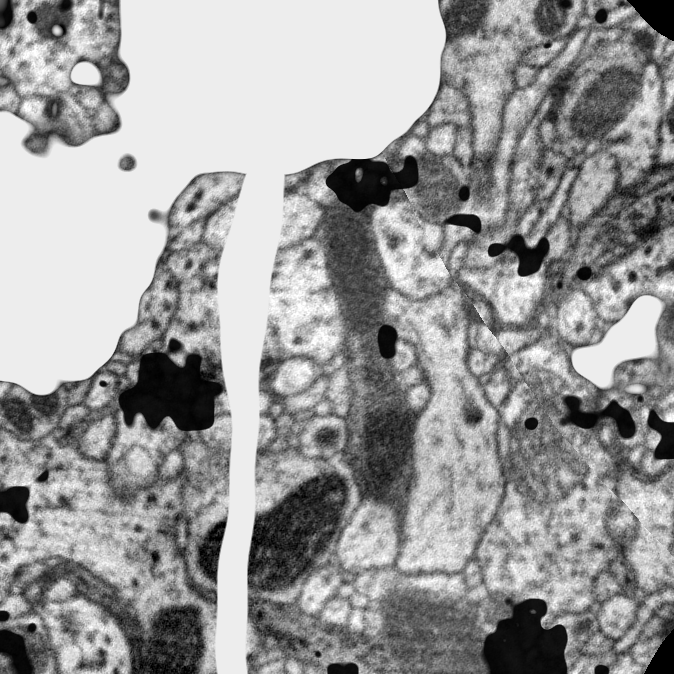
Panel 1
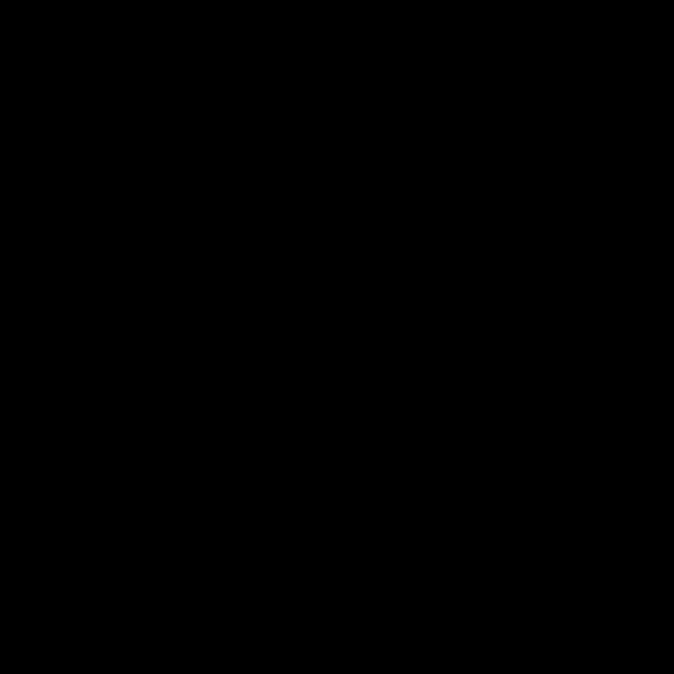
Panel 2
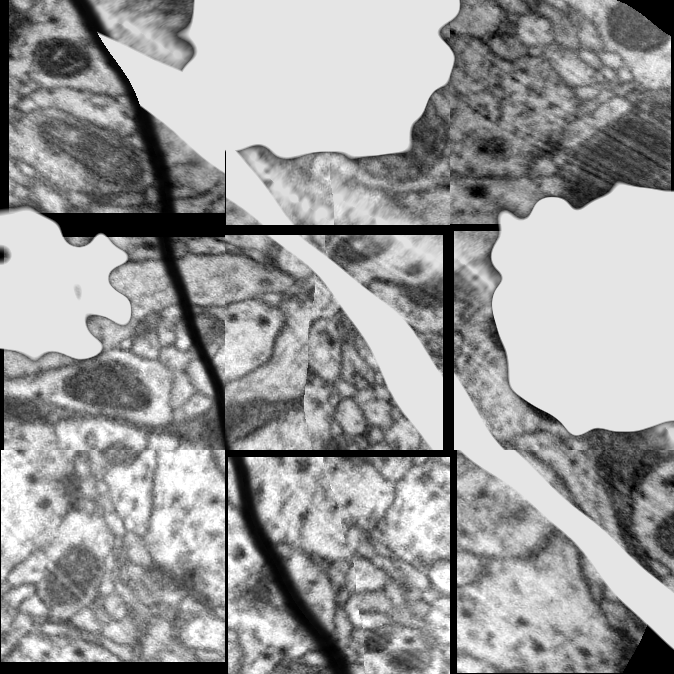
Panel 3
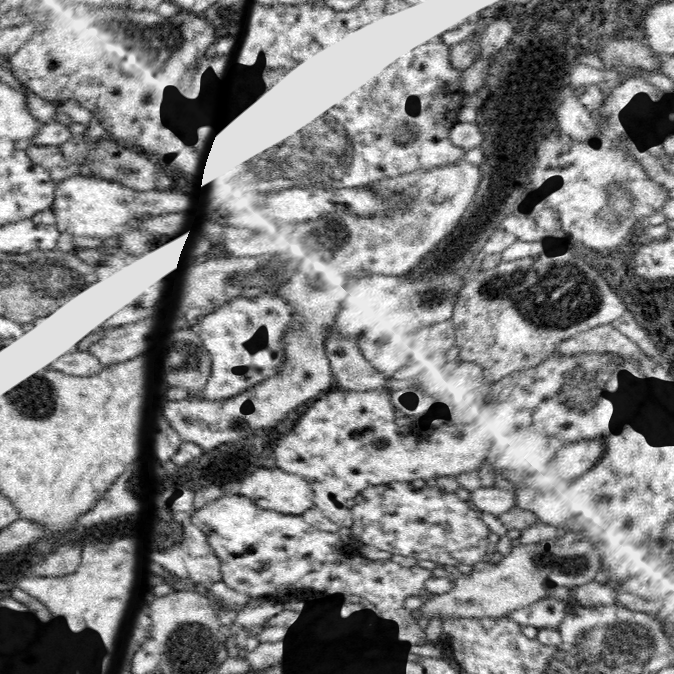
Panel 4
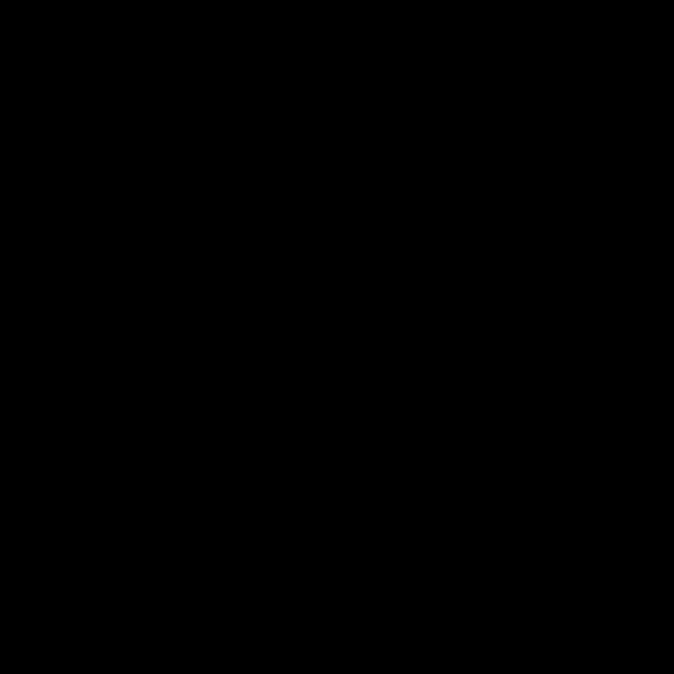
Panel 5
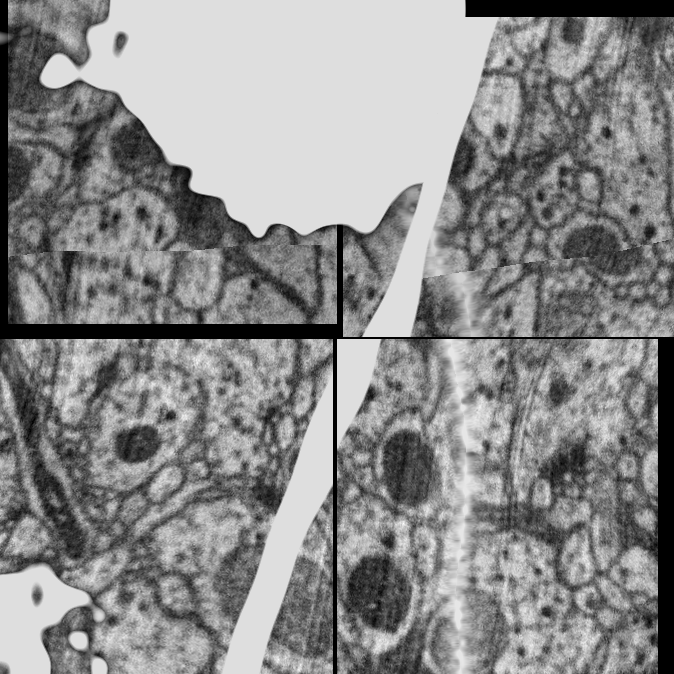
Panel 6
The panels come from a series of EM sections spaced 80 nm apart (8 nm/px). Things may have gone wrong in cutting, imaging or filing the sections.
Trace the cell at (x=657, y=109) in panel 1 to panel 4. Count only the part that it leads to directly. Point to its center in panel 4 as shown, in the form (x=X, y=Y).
(x=39, y=235)

